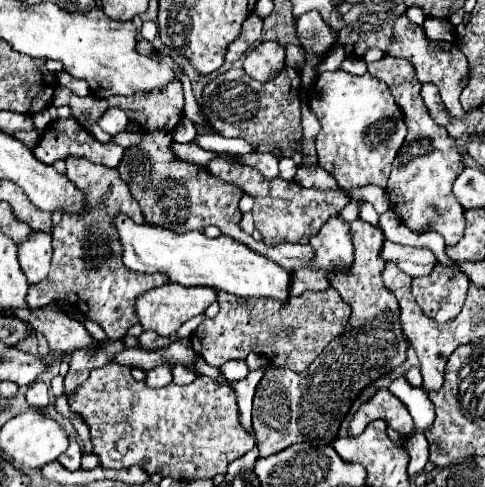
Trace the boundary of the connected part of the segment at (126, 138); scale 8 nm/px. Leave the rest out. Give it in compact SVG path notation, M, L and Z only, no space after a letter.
M125 131L125 133L117 133L115 137L113 137L113 141L117 143L117 145L121 145L121 147L131 147L131 145L139 145L141 143L141 139L143 139L143 133L139 131L139 133L133 133L133 131Z

